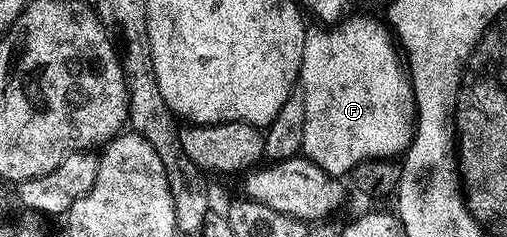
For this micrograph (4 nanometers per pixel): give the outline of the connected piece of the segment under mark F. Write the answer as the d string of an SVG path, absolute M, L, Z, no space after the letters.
M367 18L345 21L330 28L321 28L325 30L310 29L306 33L299 79L299 93L303 96L305 105L301 145L304 157L323 168L323 172L334 176L348 175L363 160L396 159L404 155L413 143L413 131L417 125L413 86L409 83L402 59L390 35L385 35Z

